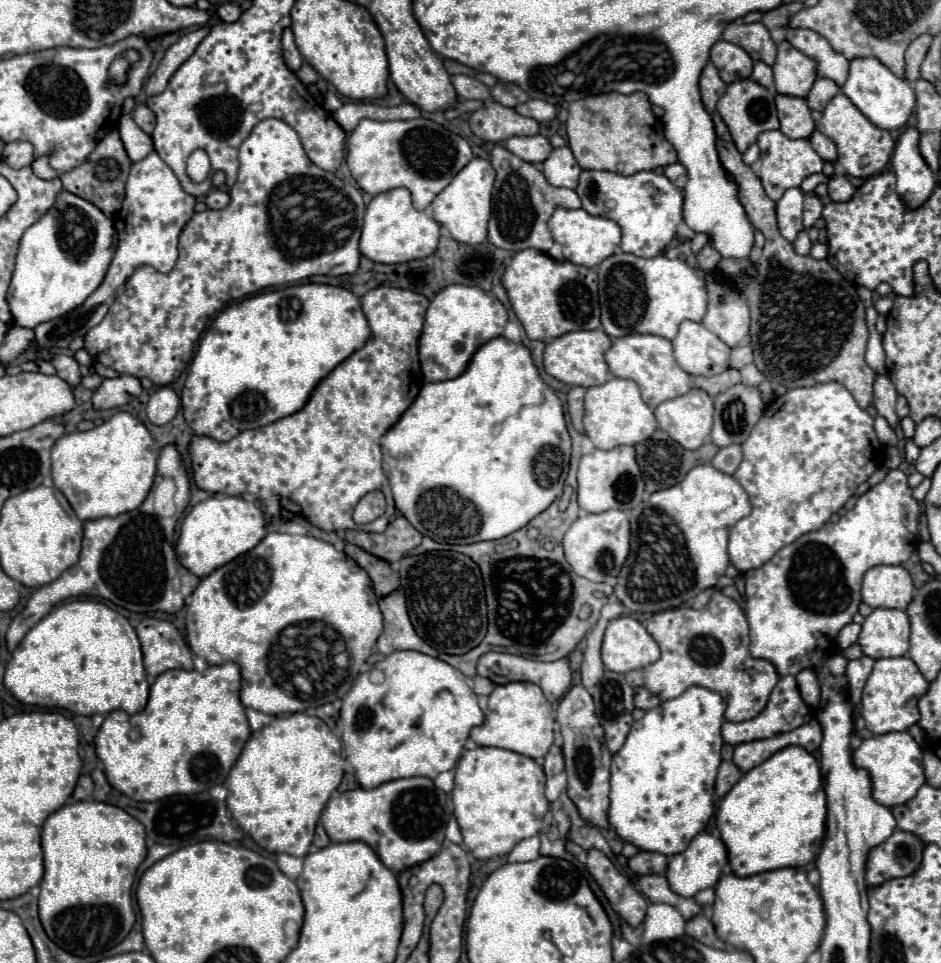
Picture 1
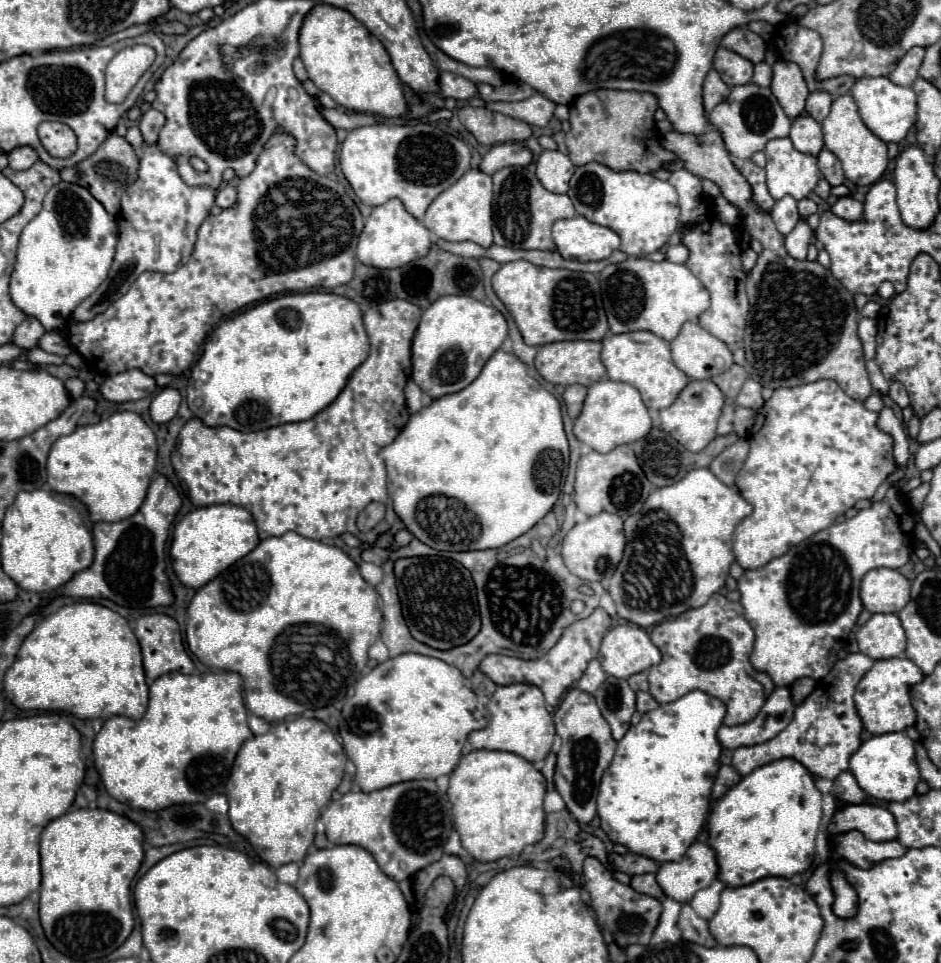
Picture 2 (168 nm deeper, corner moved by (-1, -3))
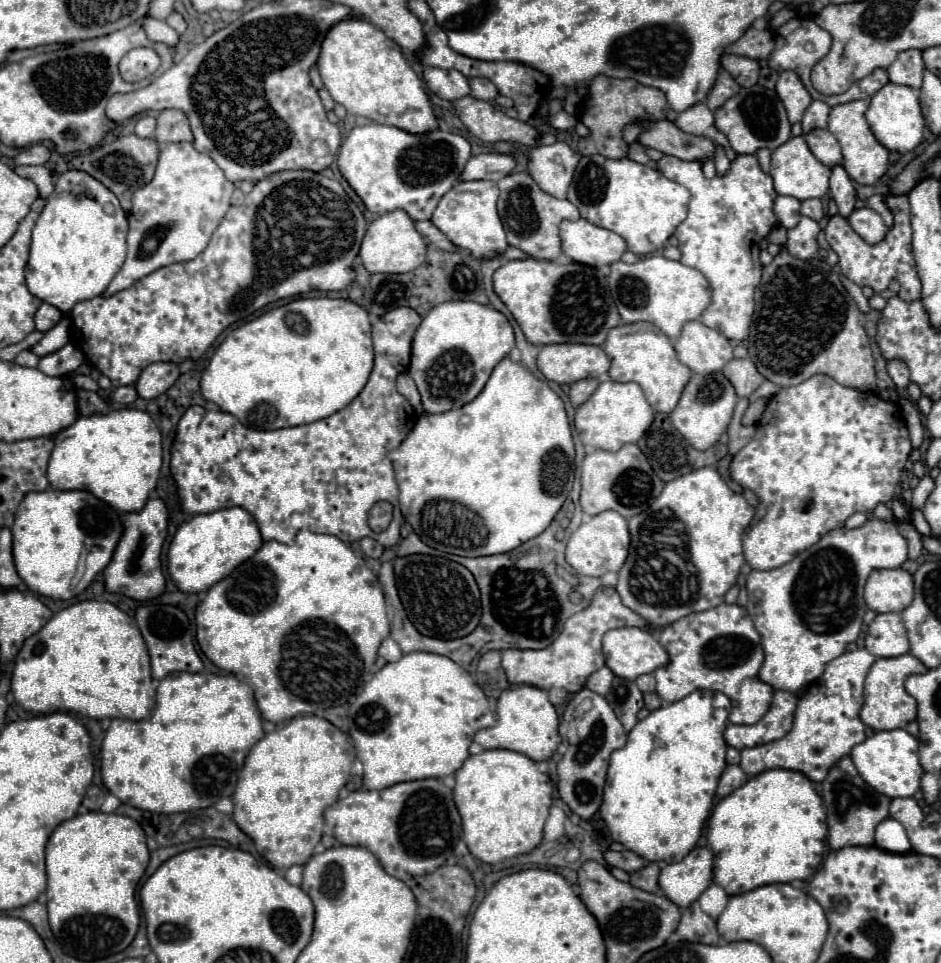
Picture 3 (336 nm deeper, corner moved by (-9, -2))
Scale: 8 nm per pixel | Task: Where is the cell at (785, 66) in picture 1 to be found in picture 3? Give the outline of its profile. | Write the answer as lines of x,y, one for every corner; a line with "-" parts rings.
791,70
781,72
779,80
777,80
777,96
781,98
781,102
785,104
789,122
795,124
803,118
803,112
807,110
807,106
811,104
811,96
805,90
805,86
801,84
799,76

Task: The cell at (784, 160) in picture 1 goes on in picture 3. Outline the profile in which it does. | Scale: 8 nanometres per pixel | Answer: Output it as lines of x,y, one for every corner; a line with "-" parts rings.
795,136
795,138
787,140
783,146
779,146
773,152
771,172
769,174
773,178
773,186
775,186
777,194
793,196
797,200
809,200
809,198
823,198
829,192
831,168
827,168
825,164
817,162
817,158
809,150
809,146
807,146
803,136

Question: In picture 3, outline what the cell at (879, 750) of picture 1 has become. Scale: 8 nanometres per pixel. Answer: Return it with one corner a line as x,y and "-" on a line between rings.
885,730
885,732
875,732
865,742
853,746
849,756
861,778
871,788
875,788
877,792
889,798
901,798
901,796
913,796
919,790
921,766
919,766
917,750
919,750
919,742
907,730

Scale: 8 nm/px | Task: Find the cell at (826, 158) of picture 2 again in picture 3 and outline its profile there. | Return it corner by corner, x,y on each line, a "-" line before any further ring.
835,166
831,170
829,186
831,186
831,196
839,206
839,216
847,218
855,210
855,188
843,166

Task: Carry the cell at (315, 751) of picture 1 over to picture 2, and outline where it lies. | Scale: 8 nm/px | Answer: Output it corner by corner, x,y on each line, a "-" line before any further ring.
251,715
249,727
255,733
255,737
247,739
237,753
237,759
233,763
229,781
227,781
227,799
229,799
229,819
233,829
243,835
257,855
269,863
271,867
279,867
291,861
303,861
307,855
309,845
315,837
315,821
321,815
321,809
325,803
329,803
331,793
339,787
343,779
345,761
351,776
355,777
356,768
353,761
349,761
347,753
343,753
343,747
337,743
331,729
319,721
319,719
307,719
307,717
295,717
281,723
275,723
273,727
261,719

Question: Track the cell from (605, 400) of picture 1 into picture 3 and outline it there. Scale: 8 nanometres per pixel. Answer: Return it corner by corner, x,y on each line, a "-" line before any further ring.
609,372
605,376
599,376
599,388
591,394
591,398
587,402
583,402
573,418
575,430
579,434
579,440
585,446
593,446
593,448
601,448
601,450
619,450
623,444
627,442
637,442
645,430
651,426
653,422
653,410
645,400
645,394
641,390
641,386
629,382
629,384
621,384
621,382
613,382
609,378

